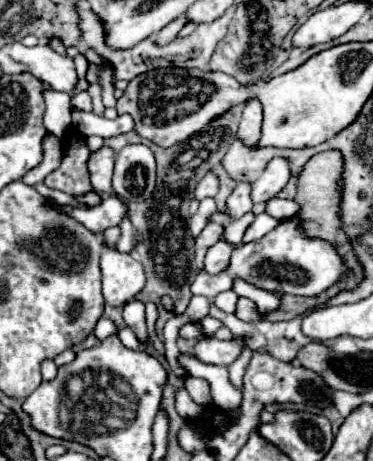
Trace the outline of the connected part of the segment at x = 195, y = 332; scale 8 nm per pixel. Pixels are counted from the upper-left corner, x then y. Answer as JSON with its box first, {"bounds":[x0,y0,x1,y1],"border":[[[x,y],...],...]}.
{"bounds":[180,323,202,339],"border":[[[188,323],[180,329],[180,337],[184,339],[200,339],[202,337],[202,327],[198,323]]]}

